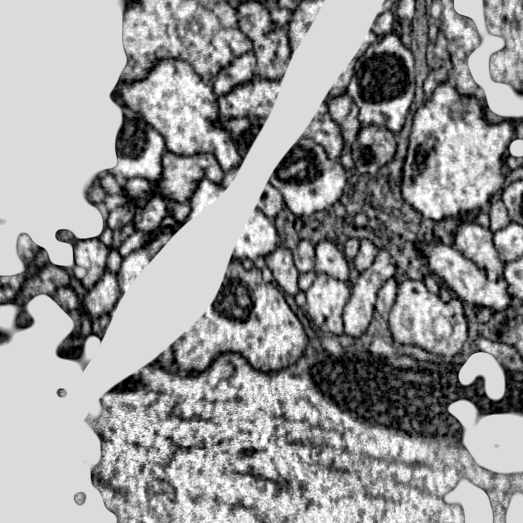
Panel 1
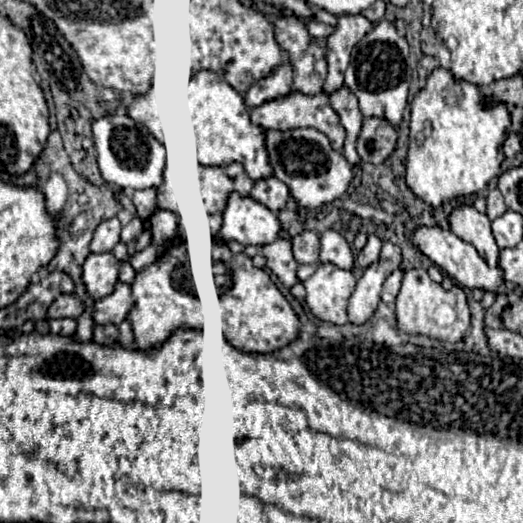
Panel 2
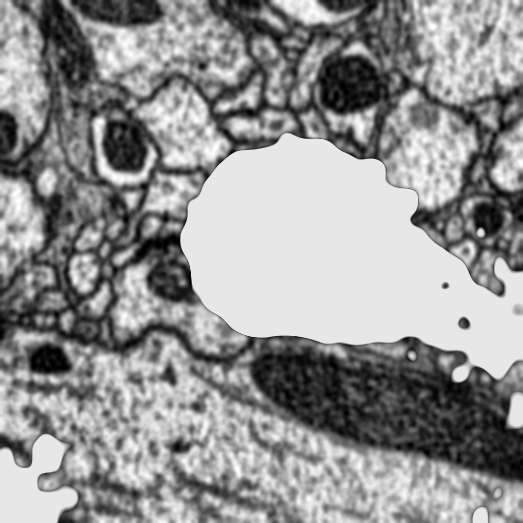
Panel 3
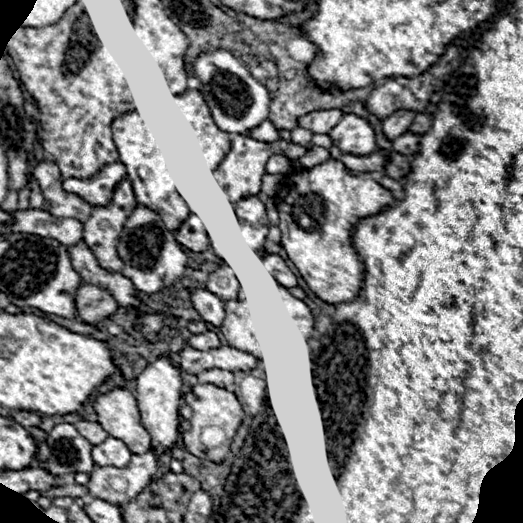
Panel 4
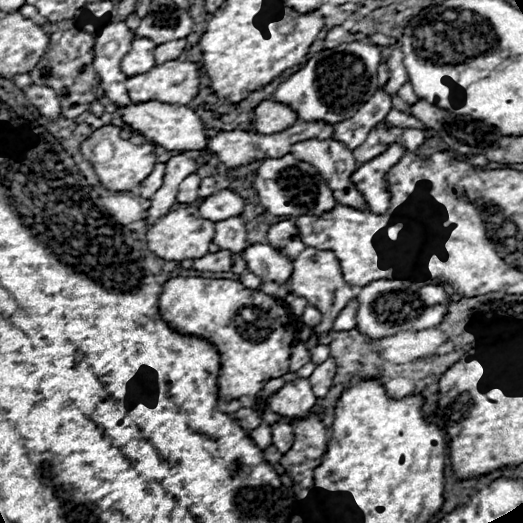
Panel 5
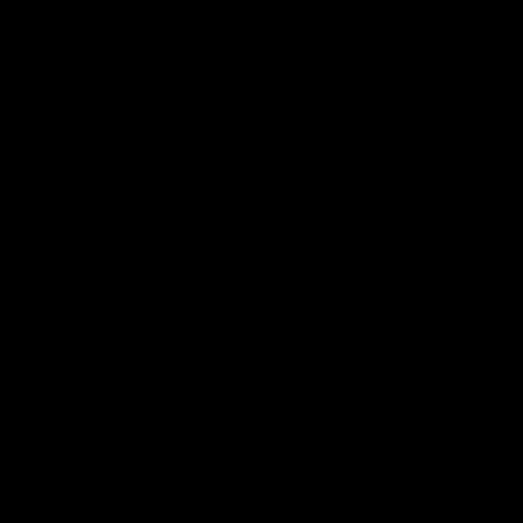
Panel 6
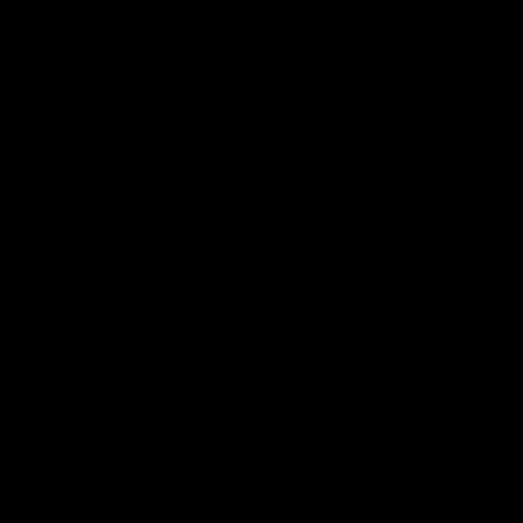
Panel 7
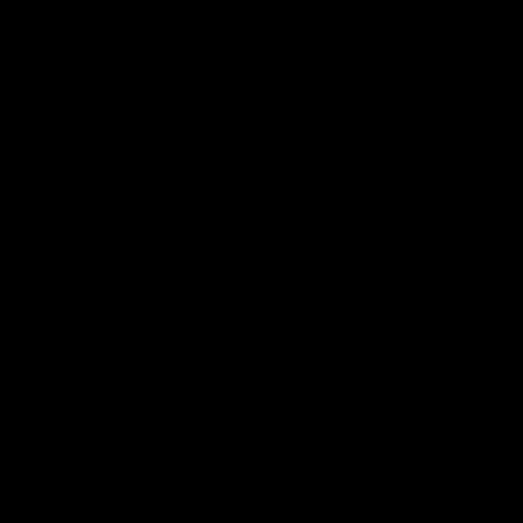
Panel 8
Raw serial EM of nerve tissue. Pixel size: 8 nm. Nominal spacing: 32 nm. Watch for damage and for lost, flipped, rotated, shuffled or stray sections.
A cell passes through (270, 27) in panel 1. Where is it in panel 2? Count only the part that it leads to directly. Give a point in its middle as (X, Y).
(309, 60)

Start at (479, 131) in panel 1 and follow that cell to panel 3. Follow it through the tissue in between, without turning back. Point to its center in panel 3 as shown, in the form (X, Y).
(423, 151)

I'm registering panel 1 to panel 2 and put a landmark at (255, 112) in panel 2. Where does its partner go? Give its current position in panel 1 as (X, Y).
(224, 102)

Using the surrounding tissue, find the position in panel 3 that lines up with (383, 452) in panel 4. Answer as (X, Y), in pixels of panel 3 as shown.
(341, 466)

